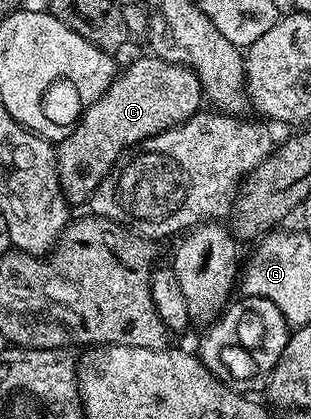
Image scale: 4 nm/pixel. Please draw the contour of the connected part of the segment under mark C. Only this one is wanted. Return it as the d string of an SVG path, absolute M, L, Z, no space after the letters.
M154 54L146 55L140 60L133 61L124 72L122 69L105 90L105 94L101 94L101 98L97 98L97 102L89 106L80 116L78 124L58 141L55 153L57 174L61 182L61 190L72 205L79 204L82 200L83 203L90 201L93 190L97 190L99 183L110 174L112 168L123 159L128 150L151 136L184 124L190 116L200 111L202 104L199 103L204 103L203 87L195 71L183 64L165 62Z

